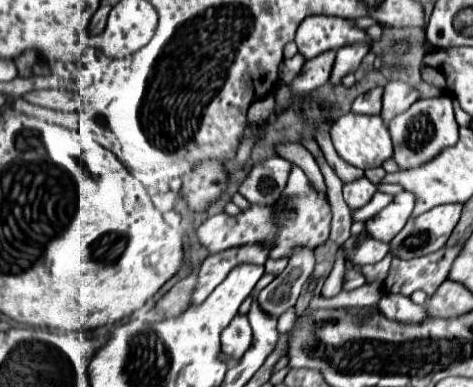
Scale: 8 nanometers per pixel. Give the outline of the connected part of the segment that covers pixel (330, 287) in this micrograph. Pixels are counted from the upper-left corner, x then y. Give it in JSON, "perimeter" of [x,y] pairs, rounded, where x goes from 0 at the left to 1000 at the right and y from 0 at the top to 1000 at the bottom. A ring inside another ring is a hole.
{"perimeter":[[[715,649],[710,685],[681,742],[681,762],[715,762],[723,752],[723,716],[727,716],[727,669],[723,669],[723,649]]]}

